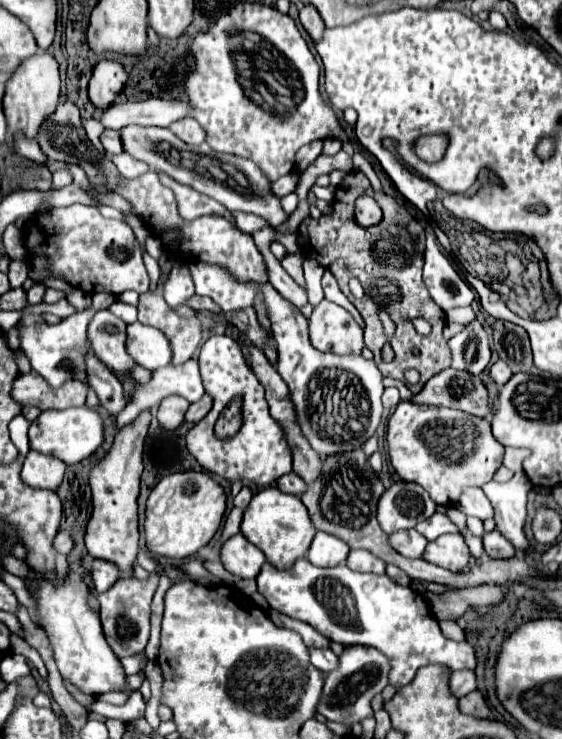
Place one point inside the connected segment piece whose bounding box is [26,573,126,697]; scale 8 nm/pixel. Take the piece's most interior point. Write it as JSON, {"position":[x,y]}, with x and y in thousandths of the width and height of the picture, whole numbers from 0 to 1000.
{"position":[146,886]}

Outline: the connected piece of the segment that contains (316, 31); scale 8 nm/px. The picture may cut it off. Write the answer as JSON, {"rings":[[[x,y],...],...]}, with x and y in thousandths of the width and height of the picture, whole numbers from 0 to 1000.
{"rings":[[[541,7],[537,15],[534,15],[534,31],[541,34],[541,39],[548,42],[548,47],[559,53],[559,55],[569,55],[573,53],[573,45],[580,39],[569,18],[562,15],[562,9],[555,7]]]}

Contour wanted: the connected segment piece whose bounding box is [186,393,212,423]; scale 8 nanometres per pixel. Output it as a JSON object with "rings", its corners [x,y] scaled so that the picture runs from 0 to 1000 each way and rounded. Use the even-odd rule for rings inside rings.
{"rings":[[[367,532],[356,543],[349,543],[349,545],[342,545],[342,548],[335,551],[331,570],[335,570],[335,572],[349,572],[349,570],[356,570],[374,553],[377,553],[377,537]]]}

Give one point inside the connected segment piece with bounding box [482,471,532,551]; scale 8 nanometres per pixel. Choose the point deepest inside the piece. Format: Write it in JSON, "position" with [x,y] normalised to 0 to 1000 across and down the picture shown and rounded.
{"position":[904,675]}

